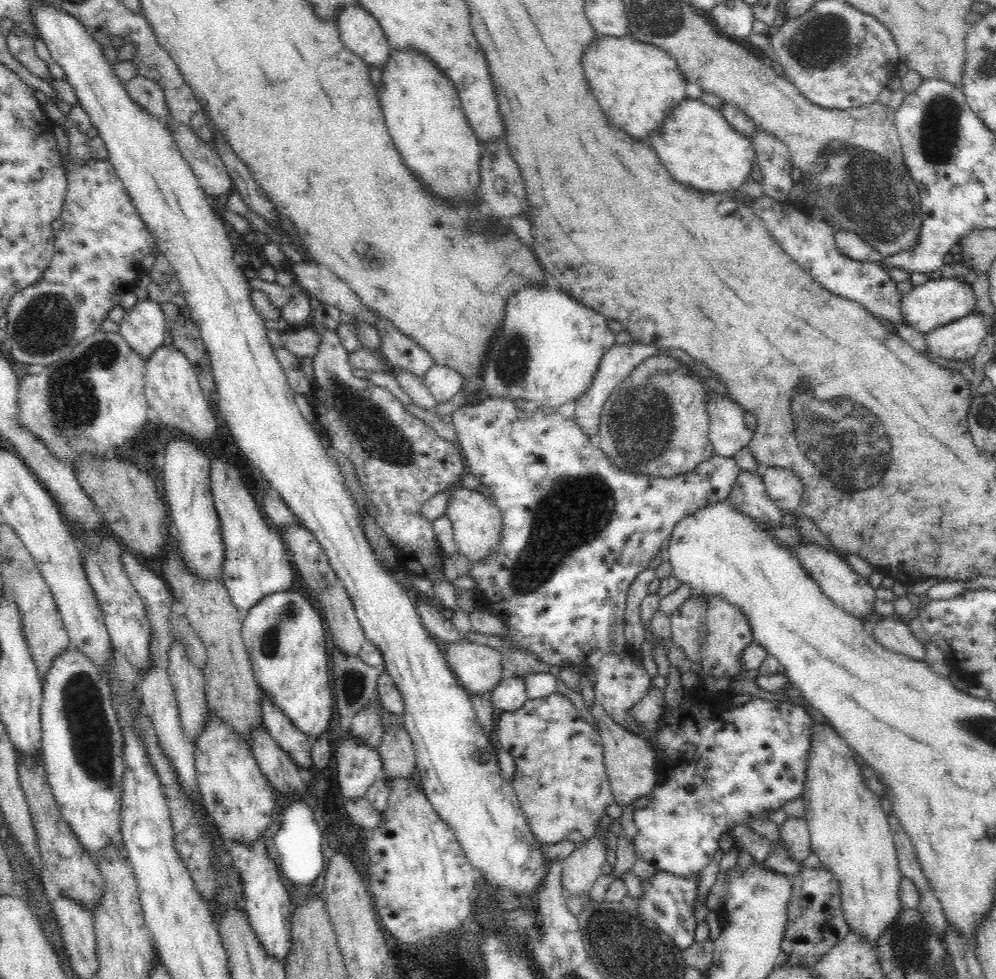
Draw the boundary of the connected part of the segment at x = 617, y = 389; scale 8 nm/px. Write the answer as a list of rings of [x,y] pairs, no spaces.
[[[661,352],[649,356],[641,364],[638,364],[638,366],[628,374],[628,377],[624,378],[624,381],[619,382],[614,387],[608,400],[603,404],[603,409],[600,411],[599,448],[603,449],[604,456],[607,456],[608,460],[611,460],[611,463],[614,464],[617,469],[626,469],[628,472],[636,474],[642,473],[654,477],[661,476],[665,479],[684,474],[684,472],[690,472],[690,470],[696,468],[697,464],[704,462],[704,460],[713,455],[712,443],[709,439],[709,416],[705,405],[708,391],[710,390],[707,390],[706,380],[700,374],[688,369],[687,366],[682,364],[677,358],[664,356]]]

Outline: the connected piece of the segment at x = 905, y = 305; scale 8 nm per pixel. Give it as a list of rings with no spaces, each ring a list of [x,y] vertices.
[[[956,278],[928,279],[924,284],[912,286],[900,298],[900,311],[908,326],[927,333],[953,320],[968,316],[976,310],[976,302],[971,284]]]

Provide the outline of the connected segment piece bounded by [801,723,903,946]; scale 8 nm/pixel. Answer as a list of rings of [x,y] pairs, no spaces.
[[[817,723],[813,728],[812,739],[801,796],[804,804],[804,820],[810,831],[811,850],[820,859],[821,866],[828,869],[839,884],[841,909],[850,930],[870,940],[875,946],[878,936],[896,922],[903,908],[898,897],[903,876],[898,867],[897,851],[887,814],[882,808],[880,796],[867,788],[861,772],[862,762],[834,728]]]

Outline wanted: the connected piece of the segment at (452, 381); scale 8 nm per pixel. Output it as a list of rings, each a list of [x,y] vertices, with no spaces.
[[[436,364],[426,372],[422,381],[439,403],[450,400],[454,394],[460,392],[463,385],[463,379],[460,373]]]

